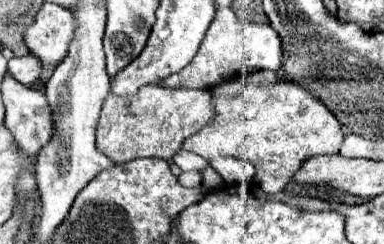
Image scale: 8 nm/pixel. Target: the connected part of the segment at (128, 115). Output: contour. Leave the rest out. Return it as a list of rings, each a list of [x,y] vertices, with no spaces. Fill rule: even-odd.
[[[149,85],[137,95],[109,95],[103,103],[97,125],[97,151],[117,163],[127,163],[137,157],[157,157],[169,161],[179,151],[183,139],[201,131],[211,119],[213,105],[209,91]]]

